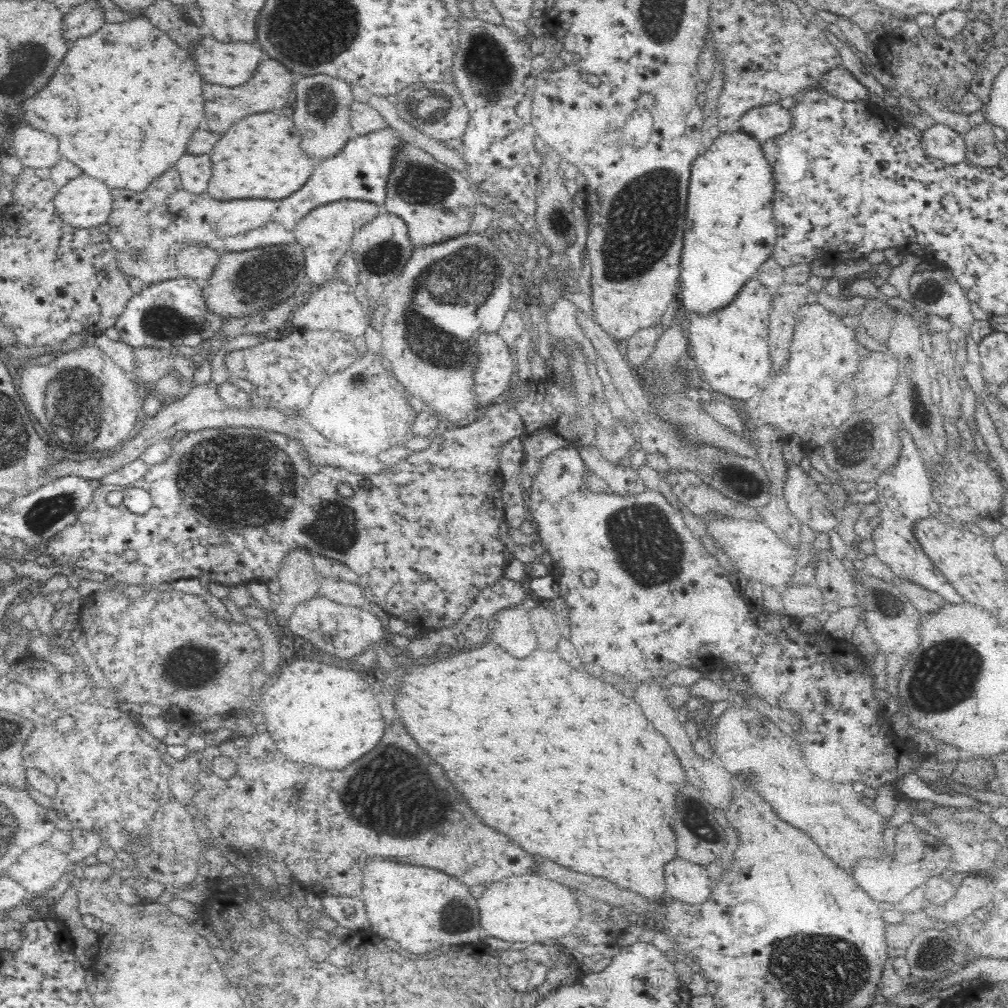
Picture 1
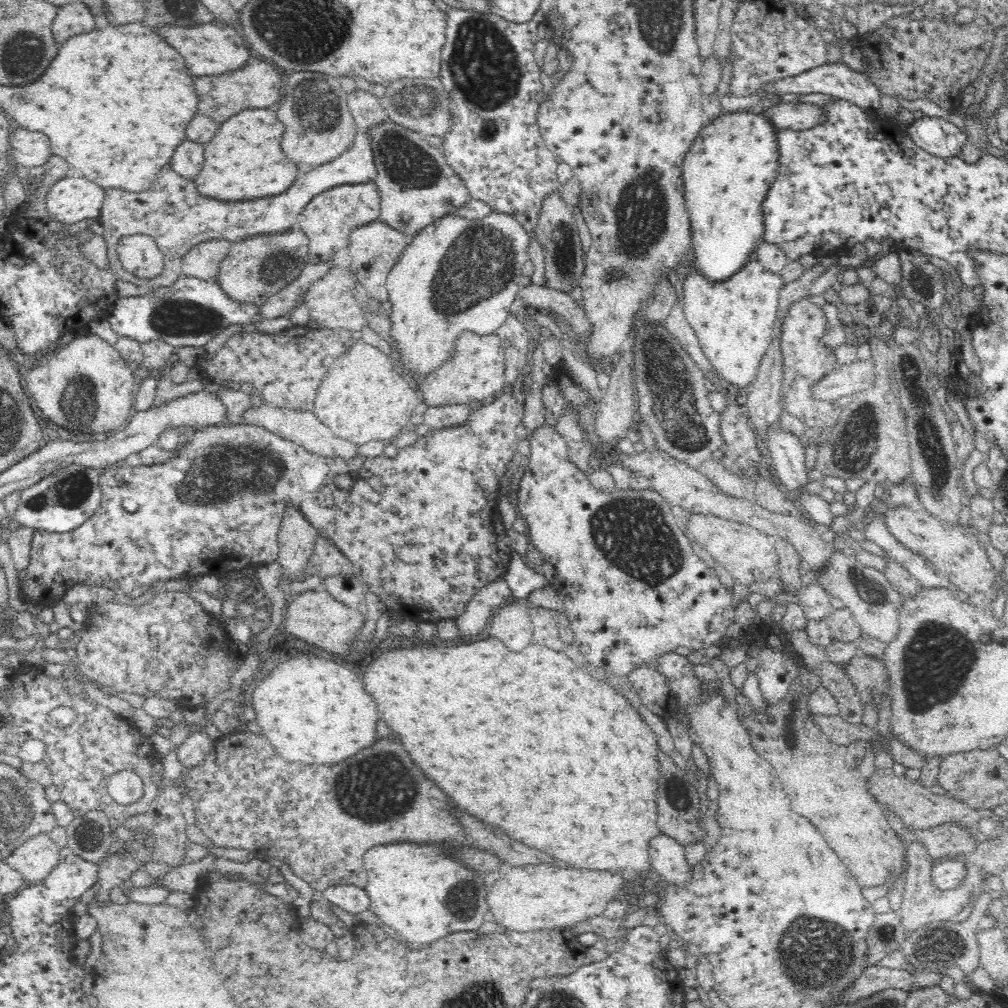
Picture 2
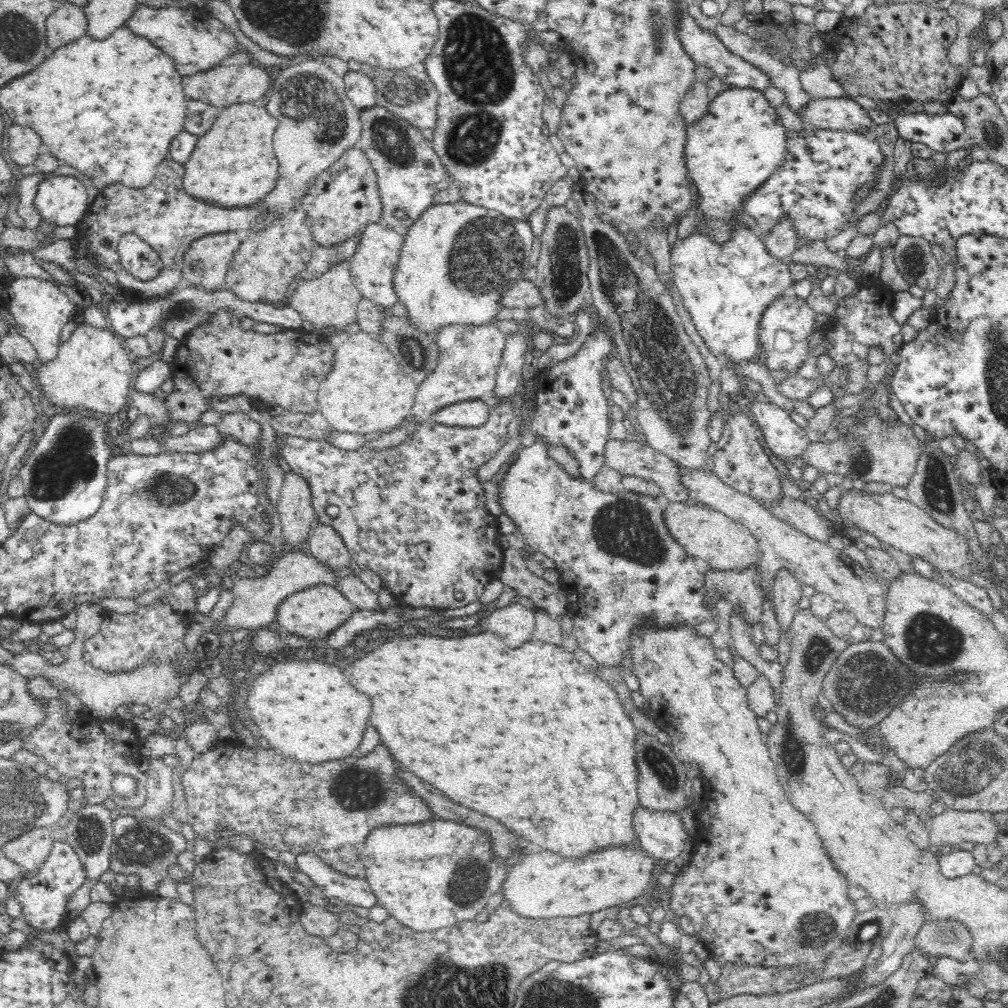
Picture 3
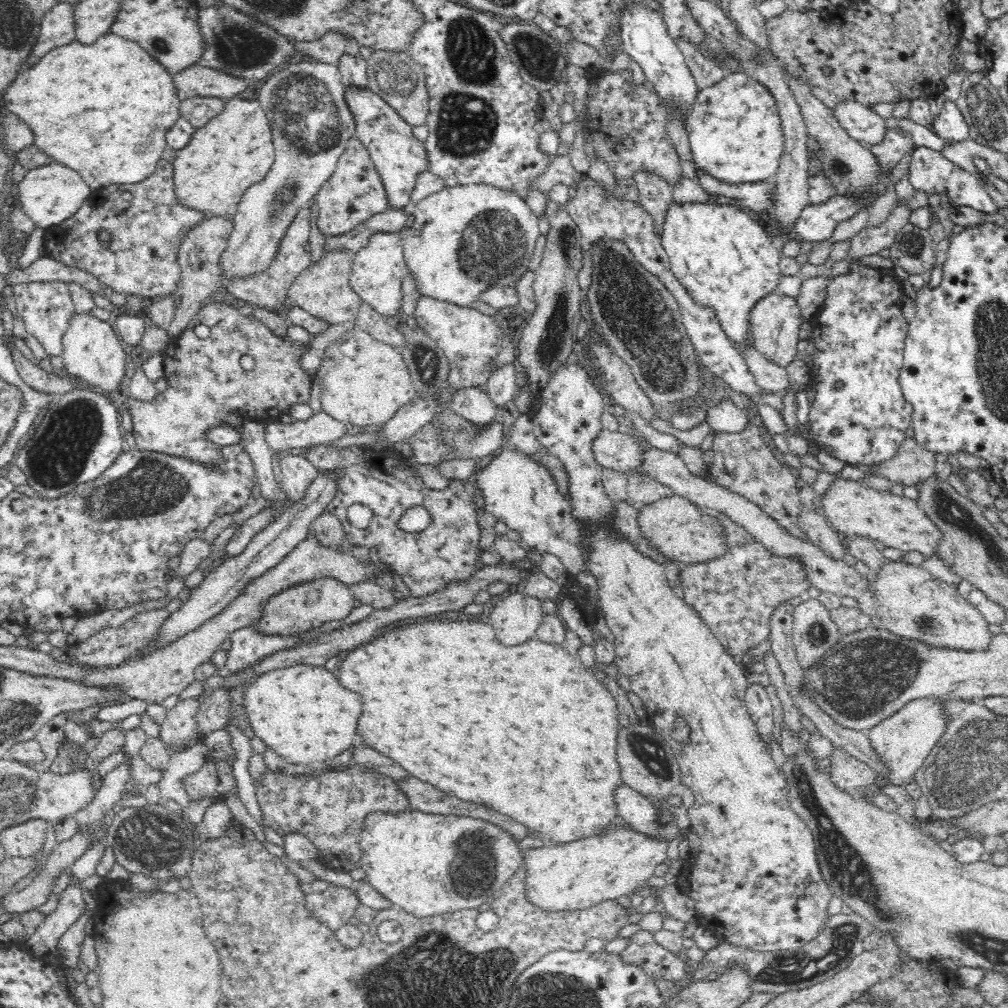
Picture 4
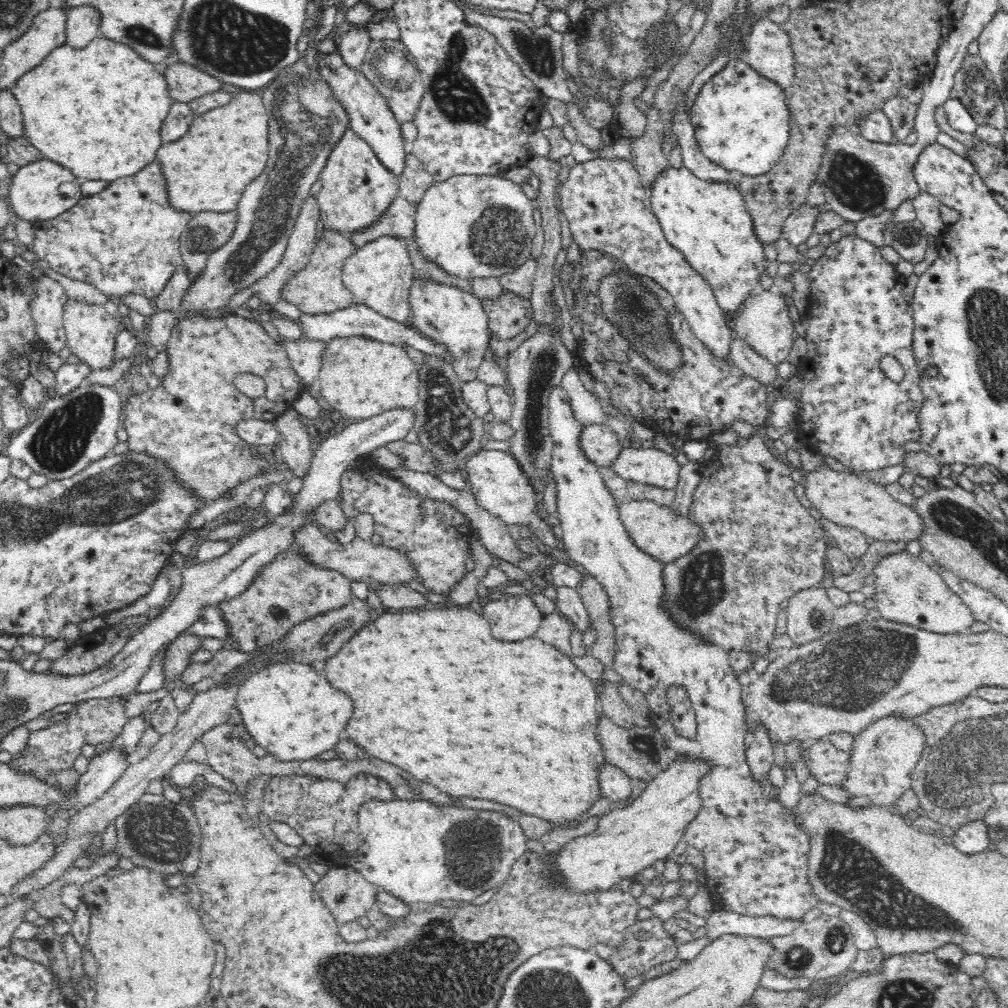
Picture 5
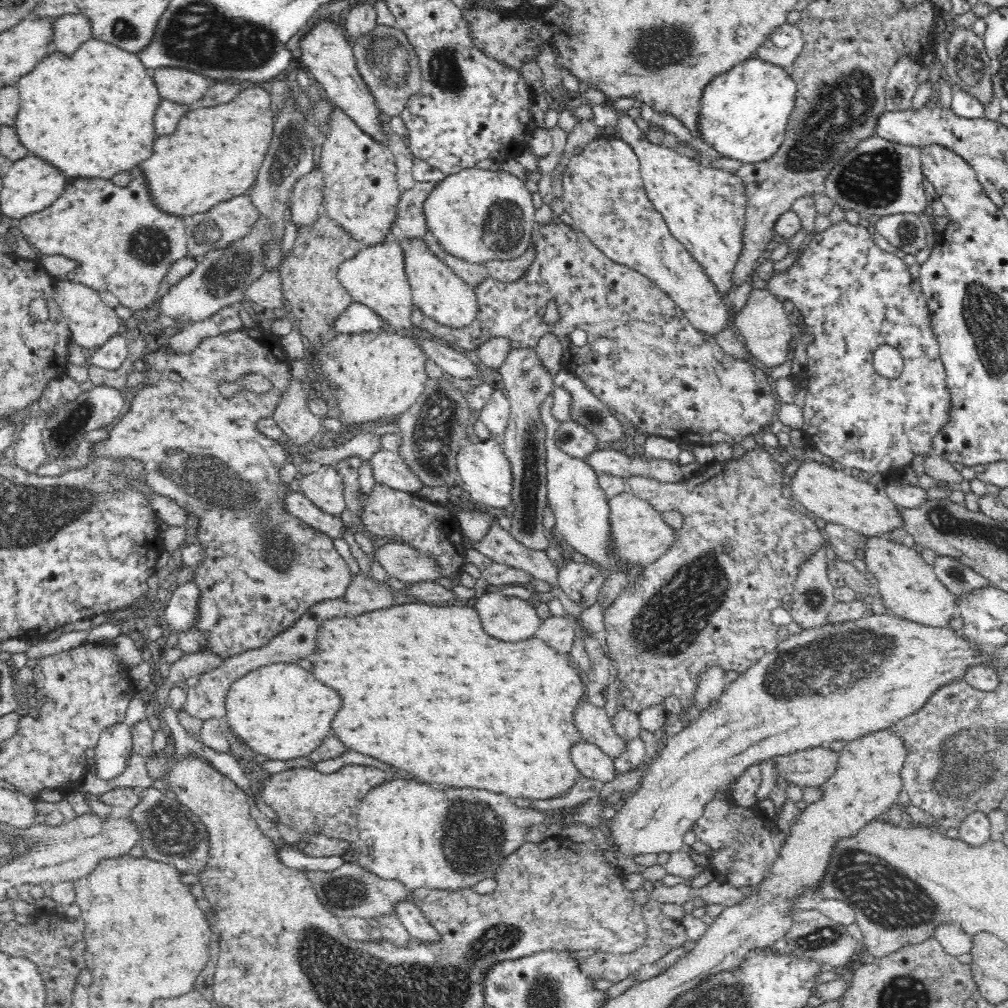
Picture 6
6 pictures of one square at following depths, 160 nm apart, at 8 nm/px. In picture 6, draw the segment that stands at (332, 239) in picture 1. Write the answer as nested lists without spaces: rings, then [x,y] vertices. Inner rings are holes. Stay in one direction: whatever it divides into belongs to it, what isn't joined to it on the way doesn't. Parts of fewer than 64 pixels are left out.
[[[336,107],[331,112],[329,133],[320,154],[318,164],[324,179],[324,213],[363,246],[390,239],[390,226],[395,222],[402,190],[397,181],[397,164],[389,146],[361,131],[342,109]]]

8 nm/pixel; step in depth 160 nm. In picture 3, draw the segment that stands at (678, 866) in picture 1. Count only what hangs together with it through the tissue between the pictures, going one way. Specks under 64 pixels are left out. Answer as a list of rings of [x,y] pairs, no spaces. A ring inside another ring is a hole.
[[[642,807],[633,814],[638,846],[652,859],[670,862],[678,857],[689,834],[684,831],[680,814],[652,812]]]

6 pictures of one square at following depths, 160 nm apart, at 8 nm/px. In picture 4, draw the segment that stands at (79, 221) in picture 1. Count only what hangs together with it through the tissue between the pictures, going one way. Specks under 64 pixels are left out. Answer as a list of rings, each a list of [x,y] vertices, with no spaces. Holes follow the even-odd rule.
[[[47,164],[29,170],[18,185],[17,198],[21,202],[21,209],[32,219],[38,227],[48,229],[54,225],[72,218],[86,200],[92,195],[91,188],[84,182],[80,174],[74,170],[60,166],[60,164]]]

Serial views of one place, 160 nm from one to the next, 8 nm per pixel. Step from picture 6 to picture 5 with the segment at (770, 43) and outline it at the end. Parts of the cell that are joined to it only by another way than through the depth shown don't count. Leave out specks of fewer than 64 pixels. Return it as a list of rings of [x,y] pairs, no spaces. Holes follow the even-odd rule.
[[[766,18],[754,22],[749,34],[743,39],[741,56],[757,74],[776,82],[784,94],[791,94],[794,90],[794,55],[792,55],[792,47],[790,47],[790,37],[778,23]]]

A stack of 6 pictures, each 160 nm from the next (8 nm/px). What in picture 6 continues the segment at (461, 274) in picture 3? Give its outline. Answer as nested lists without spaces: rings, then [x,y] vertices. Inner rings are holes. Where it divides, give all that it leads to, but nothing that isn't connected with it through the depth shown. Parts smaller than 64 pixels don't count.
[[[477,167],[460,170],[436,183],[424,201],[426,230],[432,232],[444,252],[466,262],[484,265],[489,260],[510,260],[524,254],[531,246],[536,227],[532,197],[524,181],[506,171],[490,171]]]

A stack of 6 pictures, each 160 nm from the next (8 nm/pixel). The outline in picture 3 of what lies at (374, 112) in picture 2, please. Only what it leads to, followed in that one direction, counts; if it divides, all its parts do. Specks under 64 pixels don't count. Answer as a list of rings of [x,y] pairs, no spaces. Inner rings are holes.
[[[349,71],[344,76],[345,92],[357,112],[371,109],[378,105],[378,92],[373,80],[370,80],[363,72]]]

